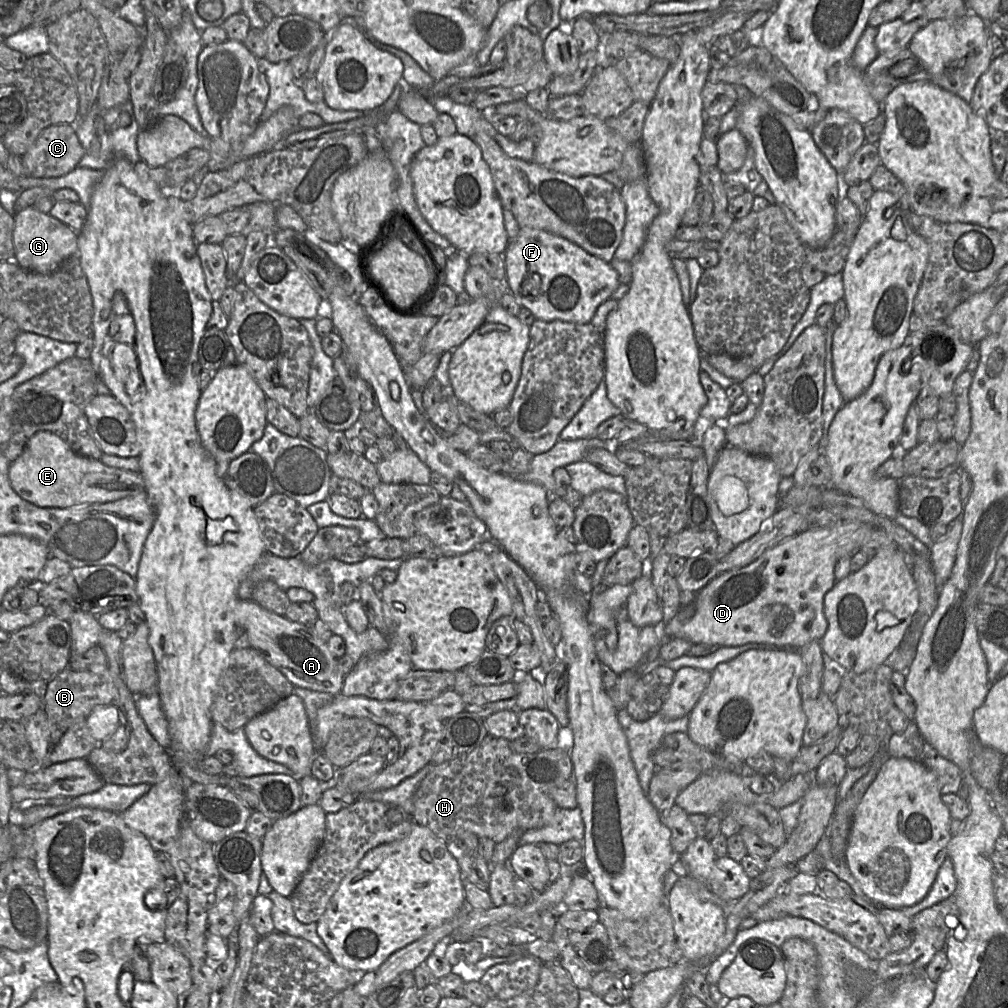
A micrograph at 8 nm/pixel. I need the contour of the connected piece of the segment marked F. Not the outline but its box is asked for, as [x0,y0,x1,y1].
[503,227,619,324]

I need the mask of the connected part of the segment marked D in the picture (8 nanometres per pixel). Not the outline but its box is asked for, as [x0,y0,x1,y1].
[664,521,873,648]

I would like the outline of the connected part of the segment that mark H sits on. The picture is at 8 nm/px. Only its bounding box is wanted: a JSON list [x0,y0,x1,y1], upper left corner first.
[412,735,573,844]

